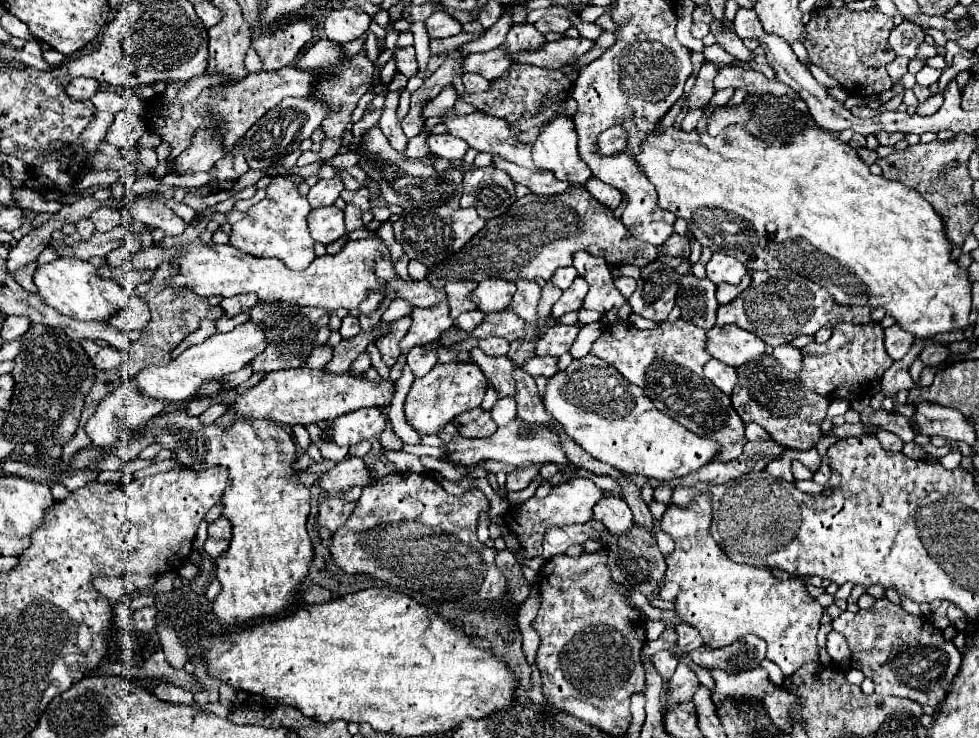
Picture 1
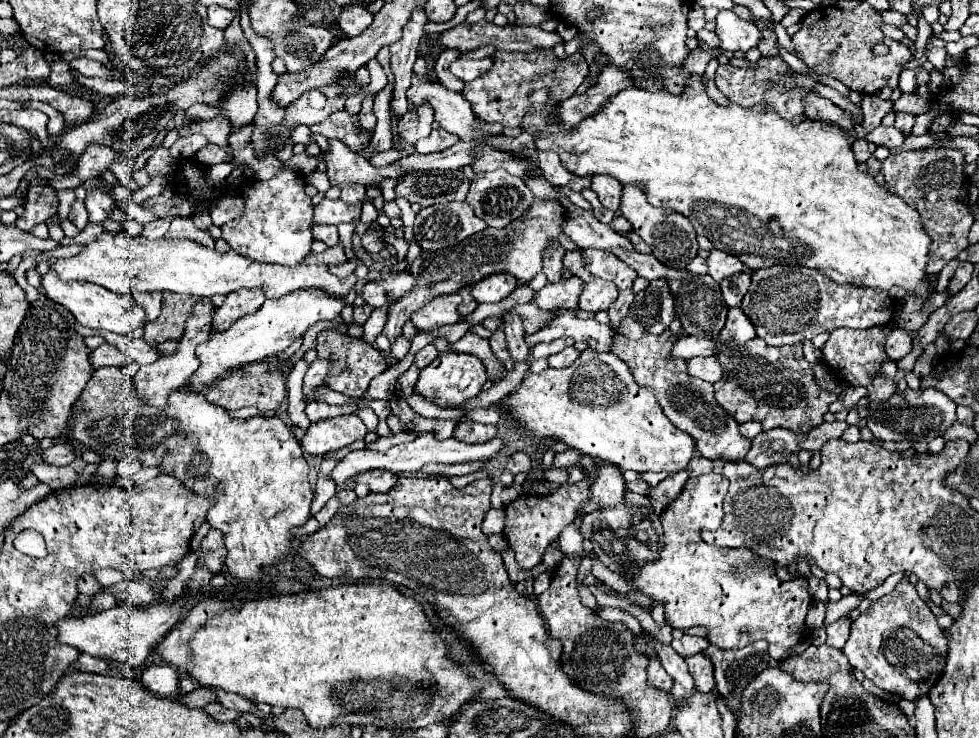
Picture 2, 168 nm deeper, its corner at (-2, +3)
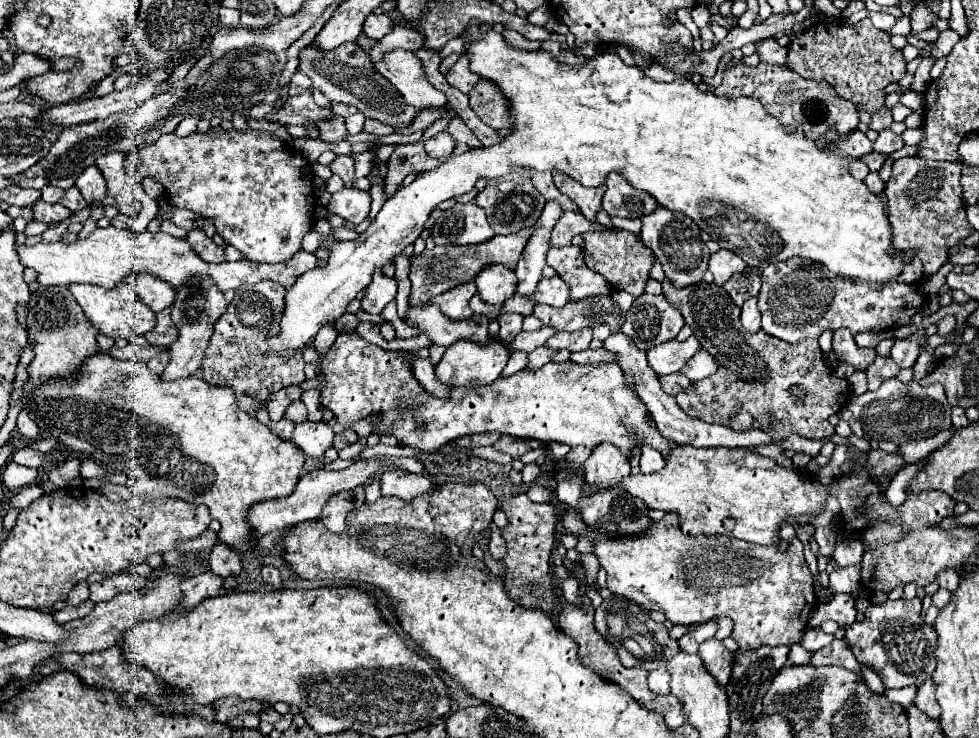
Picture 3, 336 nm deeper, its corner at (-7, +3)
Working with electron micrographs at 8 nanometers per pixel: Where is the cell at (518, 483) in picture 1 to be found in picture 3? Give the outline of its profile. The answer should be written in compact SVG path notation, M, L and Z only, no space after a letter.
M501 435L501 439L493 447L499 449L499 451L503 451L503 453L507 453L507 455L511 455L513 459L519 459L521 455L525 455L527 451L531 451L531 447L529 447L527 441L517 441L511 435Z

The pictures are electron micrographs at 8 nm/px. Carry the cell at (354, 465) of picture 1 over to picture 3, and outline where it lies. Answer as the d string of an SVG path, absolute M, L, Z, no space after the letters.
M387 471L381 477L381 495L385 495L385 497L399 497L403 501L409 501L431 489L435 489L435 485L425 475L415 475L415 473L407 473L407 471L403 471L403 473Z

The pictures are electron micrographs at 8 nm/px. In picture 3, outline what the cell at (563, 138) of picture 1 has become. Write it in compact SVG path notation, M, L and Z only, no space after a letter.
M557 169L553 171L553 181L557 185L557 189L567 195L571 201L577 203L577 207L581 209L581 213L589 219L595 221L595 213L601 209L601 197L605 193L605 187L583 187L581 183L573 181L571 177L565 177L563 173L557 173Z

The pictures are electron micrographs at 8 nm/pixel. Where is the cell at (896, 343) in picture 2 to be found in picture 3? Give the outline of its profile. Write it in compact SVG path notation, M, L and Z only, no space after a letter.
M895 339L893 347L891 347L891 357L901 369L913 367L919 353L921 353L921 347L915 341L909 341L909 339Z

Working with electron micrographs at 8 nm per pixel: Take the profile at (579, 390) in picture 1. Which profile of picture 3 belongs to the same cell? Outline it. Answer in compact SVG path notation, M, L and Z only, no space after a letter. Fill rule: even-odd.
M355 331L339 333L337 337L321 359L321 371L327 377L327 387L321 389L321 405L333 411L343 427L371 417L377 419L375 433L391 433L401 445L419 447L423 451L439 449L463 435L499 431L543 443L557 441L569 447L585 445L595 449L601 443L611 443L619 447L627 459L635 447L643 445L655 447L663 457L671 453L671 441L665 441L661 431L651 423L645 403L627 387L617 363L547 363L537 371L519 371L511 377L499 377L481 389L451 389L451 399L443 401L423 391L401 353L383 351L363 341ZM421 421L427 423L425 431L415 429L415 423Z

